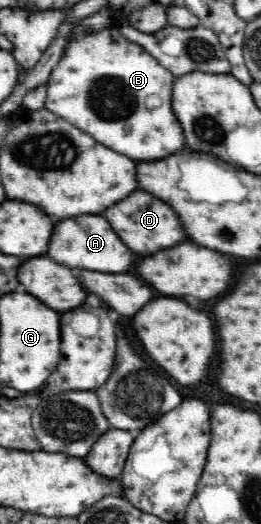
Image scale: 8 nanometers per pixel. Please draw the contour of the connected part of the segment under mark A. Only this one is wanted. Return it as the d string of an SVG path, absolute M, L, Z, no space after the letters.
M81 215L75 219L65 219L55 225L55 233L51 233L49 255L67 267L105 271L105 273L123 273L133 265L131 251L123 245L117 233L111 229L107 219L99 215Z

